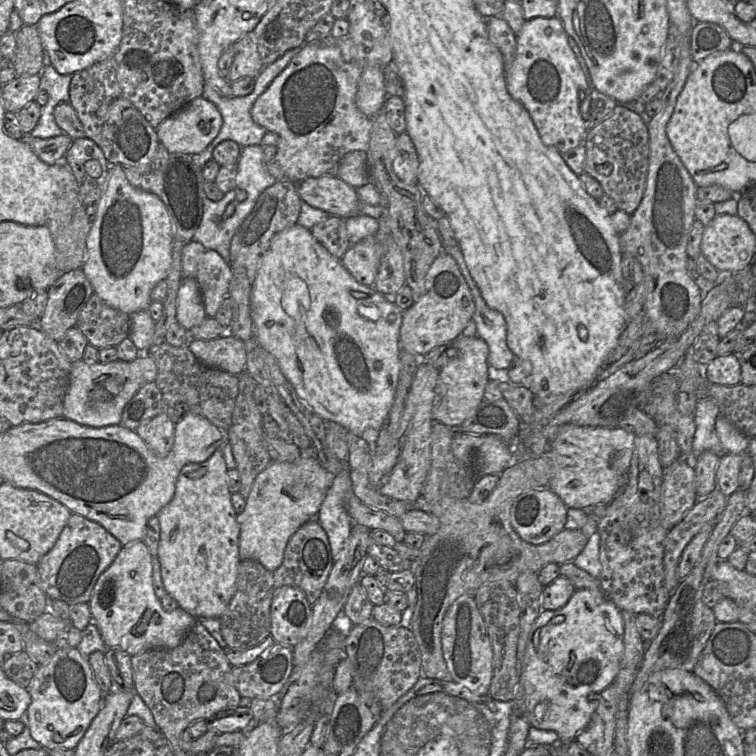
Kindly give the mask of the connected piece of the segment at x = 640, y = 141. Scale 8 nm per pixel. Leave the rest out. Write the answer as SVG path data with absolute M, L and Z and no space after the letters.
M618 104L609 116L587 131L584 145L586 148L585 172L599 182L604 194L614 201L619 210L631 215L639 206L646 185L649 159L647 125L636 112L631 111L623 104Z

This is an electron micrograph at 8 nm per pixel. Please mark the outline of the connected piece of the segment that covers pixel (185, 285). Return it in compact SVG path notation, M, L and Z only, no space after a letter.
M183 278L177 295L176 322L189 331L205 317L203 297L196 279Z

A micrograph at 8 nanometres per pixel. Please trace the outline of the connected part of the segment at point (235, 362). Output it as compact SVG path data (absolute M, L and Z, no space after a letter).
M230 334L212 340L189 339L188 348L197 360L207 367L235 376L246 372L244 341Z

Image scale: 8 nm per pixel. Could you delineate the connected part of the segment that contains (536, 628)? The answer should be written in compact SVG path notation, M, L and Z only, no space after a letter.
M577 589L562 608L542 609L532 626L521 671L530 725L540 730L555 731L559 735L556 746L563 747L574 741L577 734L589 723L602 692L618 675L623 651L622 612L603 591Z

